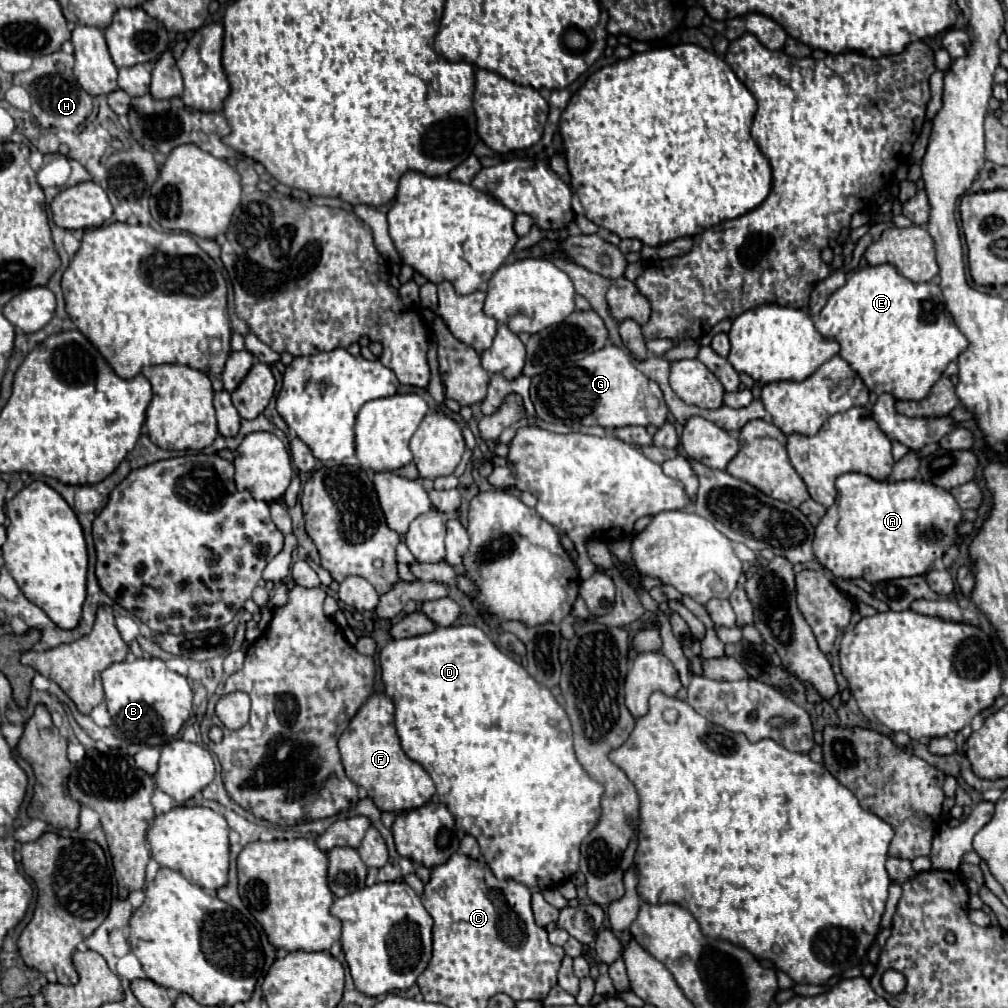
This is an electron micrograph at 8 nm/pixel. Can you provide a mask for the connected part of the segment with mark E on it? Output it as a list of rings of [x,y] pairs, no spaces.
[[[891,264],[853,272],[845,286],[831,294],[815,320],[815,328],[841,344],[839,356],[851,364],[871,392],[889,392],[897,400],[925,398],[947,364],[969,348],[969,340],[945,308],[939,284],[933,280],[915,284]]]

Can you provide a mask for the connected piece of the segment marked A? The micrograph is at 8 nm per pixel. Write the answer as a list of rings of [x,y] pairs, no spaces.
[[[847,472],[839,476],[835,484],[839,496],[835,504],[827,508],[827,514],[815,528],[813,550],[817,560],[837,578],[865,578],[867,582],[881,582],[903,576],[921,576],[933,566],[935,560],[943,558],[943,554],[959,538],[957,526],[963,522],[963,508],[945,488],[937,488],[935,484],[923,482],[919,478],[889,482],[875,480],[859,472]]]

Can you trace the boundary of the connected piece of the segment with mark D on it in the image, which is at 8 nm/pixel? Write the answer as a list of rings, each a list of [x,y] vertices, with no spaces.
[[[449,626],[449,628],[435,628],[431,634],[415,636],[415,638],[403,638],[403,640],[391,640],[381,650],[381,674],[385,682],[385,692],[391,696],[395,704],[395,726],[401,740],[401,748],[405,754],[419,762],[429,776],[433,778],[437,786],[439,800],[453,812],[453,818],[457,820],[457,828],[475,836],[481,854],[491,866],[493,874],[497,878],[513,878],[529,888],[549,888],[557,886],[557,882],[569,880],[573,874],[579,872],[579,846],[583,838],[597,826],[601,816],[601,794],[603,786],[597,784],[587,776],[587,772],[581,768],[581,764],[575,758],[573,752],[573,734],[571,734],[571,722],[567,718],[567,712],[559,706],[555,696],[549,688],[537,684],[527,670],[515,662],[511,656],[503,654],[481,628],[477,626]]]

